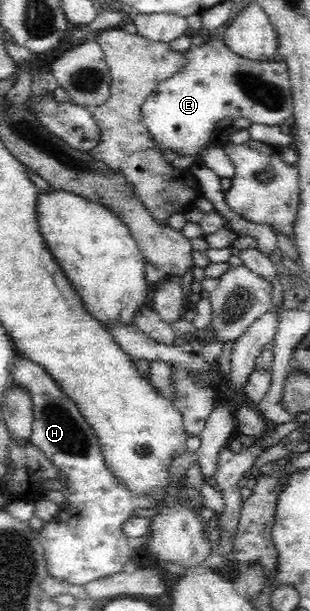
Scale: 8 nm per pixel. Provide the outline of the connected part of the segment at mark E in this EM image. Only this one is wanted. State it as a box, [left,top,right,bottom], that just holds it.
[142,39,293,179]

